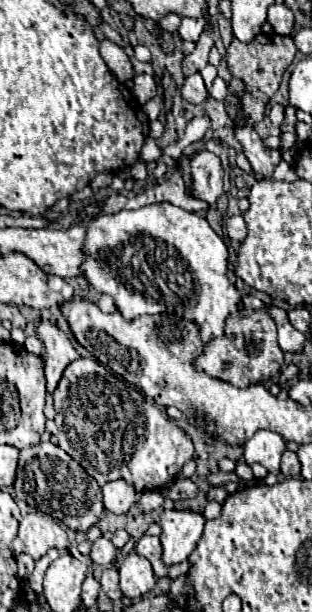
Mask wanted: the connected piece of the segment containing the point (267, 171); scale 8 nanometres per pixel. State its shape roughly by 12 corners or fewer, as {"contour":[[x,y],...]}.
{"contour":[[292,37],[232,39],[226,59],[238,95],[234,135],[254,177],[268,179],[282,161],[264,147],[254,123],[266,115],[286,67]]}

